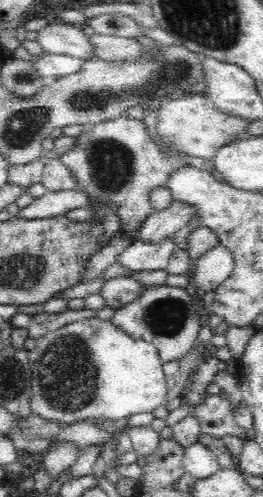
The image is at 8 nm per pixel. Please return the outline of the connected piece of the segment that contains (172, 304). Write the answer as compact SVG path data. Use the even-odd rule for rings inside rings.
M167 284L162 286L144 286L143 293L129 302L123 308L115 309L110 322L133 339L142 339L151 342L159 351L163 362L171 362L185 356L194 348L195 341L201 332L203 314L208 316L204 308L201 293L189 295L186 289L174 288Z

